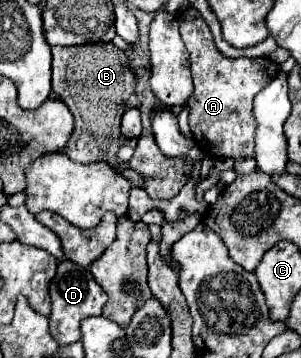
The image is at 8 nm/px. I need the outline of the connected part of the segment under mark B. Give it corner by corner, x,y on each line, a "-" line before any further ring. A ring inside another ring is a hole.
95,43
95,49
51,49
53,51
53,91
61,95
71,109
75,129
61,153
71,161
107,161
117,165
135,187
143,187
143,179
127,169
125,163
115,161
115,153
121,147
121,117
125,113
125,101
135,93
137,77
129,65
127,55
113,43

